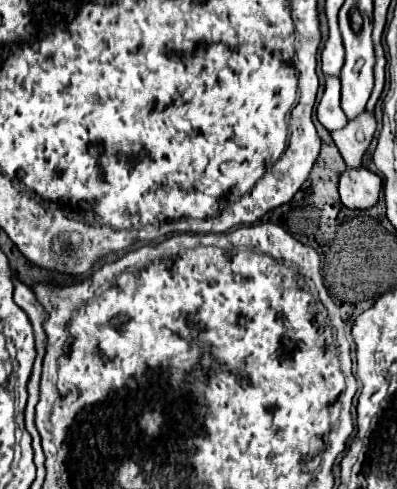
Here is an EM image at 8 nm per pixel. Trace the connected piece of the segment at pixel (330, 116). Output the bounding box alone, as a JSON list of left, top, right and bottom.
[316,76,348,132]

